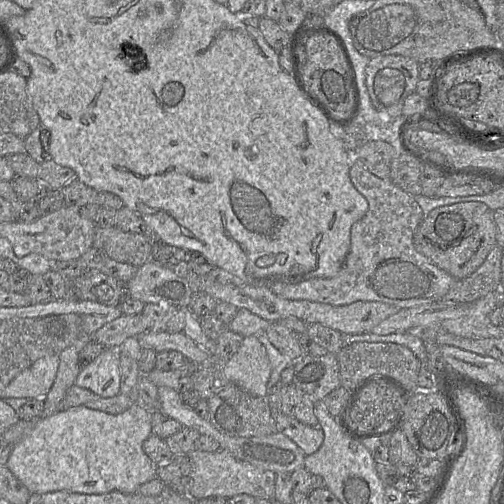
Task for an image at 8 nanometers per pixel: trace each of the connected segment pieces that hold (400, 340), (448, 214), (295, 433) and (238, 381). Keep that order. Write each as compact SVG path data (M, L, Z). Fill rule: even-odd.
M371 332L359 335L343 334L343 346L354 342L391 342L409 348L421 363L427 364L428 355L425 344L419 333L392 333L378 335Z
M462 202L433 209L417 227L415 249L455 279L471 275L496 243L494 211L482 202Z
M273 408L272 416L278 432L291 439L306 456L315 453L321 447L324 433L320 426L308 426Z
M244 337L237 352L223 365L222 371L230 384L259 398L268 397L271 364L260 337Z

